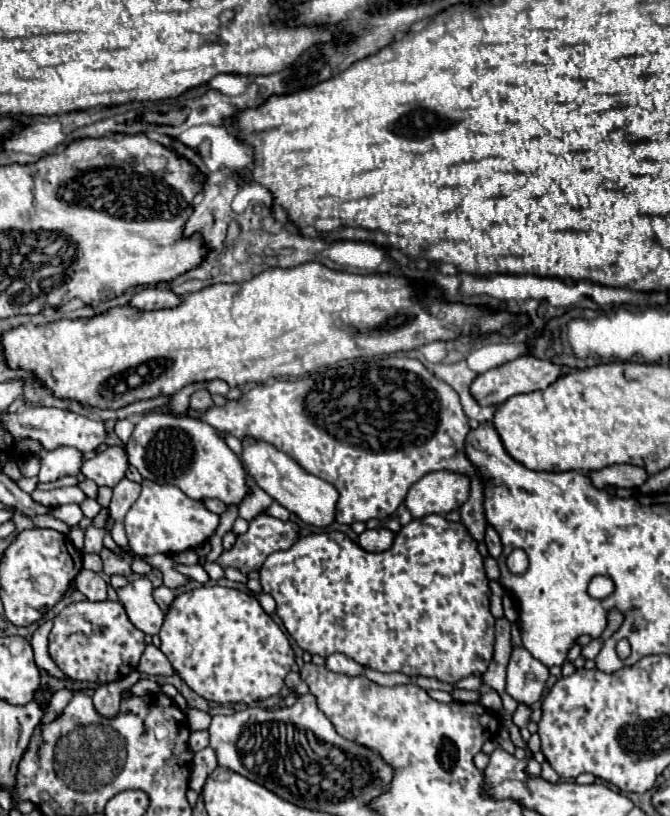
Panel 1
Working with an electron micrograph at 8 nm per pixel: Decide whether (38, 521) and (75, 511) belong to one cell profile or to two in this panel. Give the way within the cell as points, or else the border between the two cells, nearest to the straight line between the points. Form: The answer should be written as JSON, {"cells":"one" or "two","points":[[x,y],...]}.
{"cells":"two","points":[[50,515],[53,515],[55,518],[58,518],[59,520],[62,520],[63,522],[65,522],[65,524],[68,524],[70,527]]}

